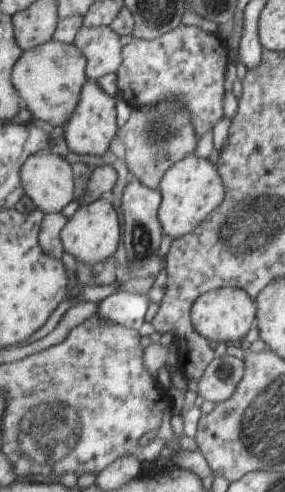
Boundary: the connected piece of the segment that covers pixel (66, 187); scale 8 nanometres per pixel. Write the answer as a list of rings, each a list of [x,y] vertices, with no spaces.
[[[49,150],[30,157],[22,176],[27,194],[46,213],[63,212],[77,196],[74,165]]]

